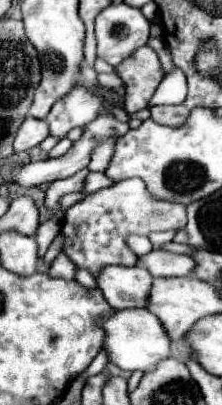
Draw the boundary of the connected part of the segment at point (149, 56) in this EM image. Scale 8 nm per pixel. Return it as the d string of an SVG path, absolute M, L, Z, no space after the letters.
M143 45L117 67L117 75L125 83L125 111L129 115L149 107L149 101L163 79L163 67L157 53Z

